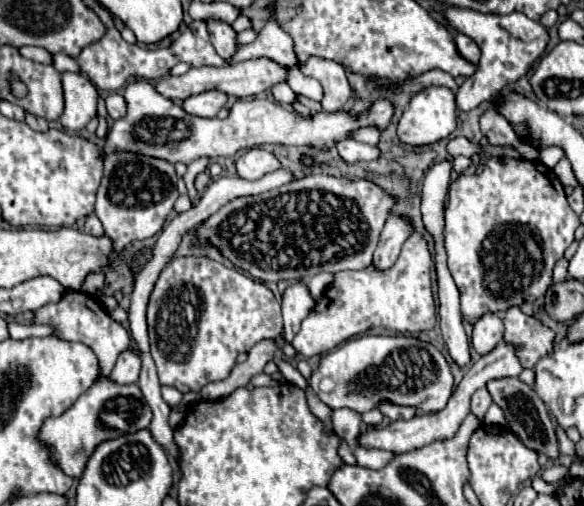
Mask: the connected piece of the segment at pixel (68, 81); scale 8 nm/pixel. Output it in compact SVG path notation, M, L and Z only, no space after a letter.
M62 73L66 109L60 117L64 129L78 131L96 117L98 89L84 73Z

